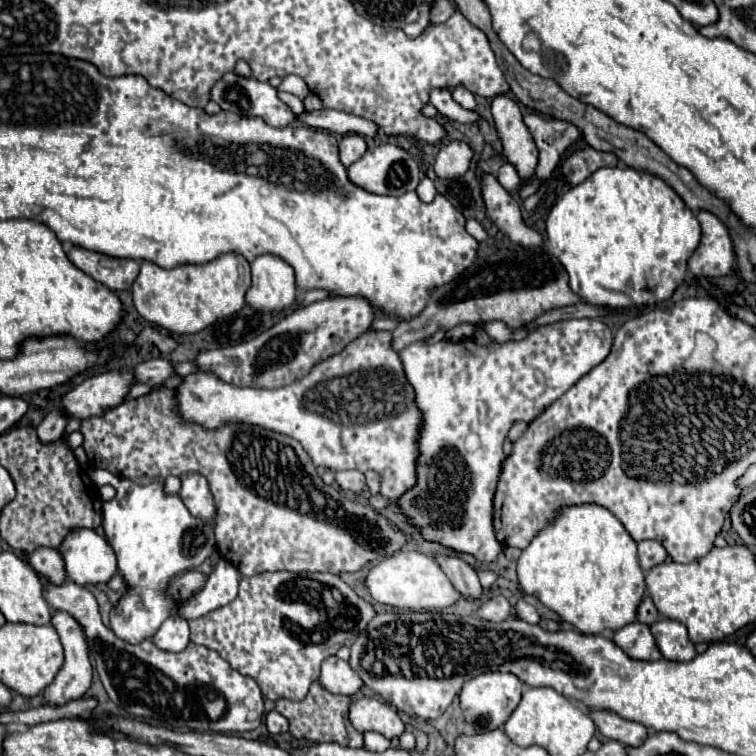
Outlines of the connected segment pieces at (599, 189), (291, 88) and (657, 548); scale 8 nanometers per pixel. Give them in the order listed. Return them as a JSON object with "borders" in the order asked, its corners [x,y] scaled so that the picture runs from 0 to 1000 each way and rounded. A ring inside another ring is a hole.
{"borders":[[[[795,221],[731,271],[724,287],[724,316],[726,335],[737,337],[753,364],[755,382],[774,401],[803,409],[866,406],[909,369],[909,345],[925,324],[927,300],[917,279],[872,234],[837,221]]],[[[380,99],[380,102],[374,102],[374,107],[369,112],[369,120],[380,120],[380,123],[388,123],[388,126],[403,131],[403,126],[409,123],[409,115],[403,112],[403,107],[398,102]]],[[[848,716],[843,718],[843,726],[845,726],[845,747],[851,755],[858,755],[861,750],[882,739],[882,729],[869,716]]]]}

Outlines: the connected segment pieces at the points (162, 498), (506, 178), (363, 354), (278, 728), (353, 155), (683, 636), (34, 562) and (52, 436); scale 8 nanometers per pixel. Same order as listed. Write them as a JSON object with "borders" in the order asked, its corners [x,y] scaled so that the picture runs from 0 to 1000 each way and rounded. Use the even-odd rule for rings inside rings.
{"borders":[[[[118,620],[118,632],[128,644],[149,642],[155,647],[152,660],[147,660],[136,668],[136,700],[139,700],[142,718],[147,721],[147,726],[152,726],[155,755],[163,763],[168,782],[160,787],[152,806],[147,808],[147,832],[163,848],[181,853],[181,851],[202,843],[208,837],[210,827],[221,816],[234,811],[231,792],[218,787],[221,774],[231,761],[237,761],[239,755],[258,753],[284,729],[282,694],[274,694],[271,689],[255,684],[250,679],[250,673],[242,668],[242,663],[237,660],[237,655],[218,655],[216,639],[205,636],[205,639],[184,642],[184,639],[176,639],[165,631],[152,631],[149,626],[142,626],[139,620]]],[[[665,216],[660,229],[657,229],[657,239],[671,250],[671,253],[681,253],[689,245],[689,234],[684,229],[684,224],[676,216]]],[[[491,438],[491,440],[480,440],[480,446],[472,446],[470,451],[464,451],[464,456],[459,456],[459,462],[454,462],[454,467],[446,467],[443,472],[435,472],[433,478],[422,478],[422,483],[414,483],[411,493],[406,493],[406,499],[398,499],[396,504],[388,504],[380,512],[372,515],[332,515],[332,512],[311,512],[311,509],[300,509],[295,507],[290,499],[284,499],[282,493],[250,493],[247,499],[242,499],[242,504],[237,507],[237,512],[231,515],[231,533],[234,533],[234,546],[237,552],[242,552],[242,557],[253,560],[253,562],[263,562],[269,567],[290,567],[298,560],[329,560],[329,562],[343,562],[348,567],[358,567],[364,573],[374,573],[382,575],[388,581],[393,581],[401,594],[406,594],[411,610],[417,610],[419,618],[430,618],[438,623],[454,623],[454,620],[472,620],[472,623],[485,623],[493,620],[504,628],[504,655],[515,663],[522,663],[530,657],[530,652],[536,652],[538,647],[544,647],[549,642],[549,610],[552,610],[552,575],[554,575],[554,560],[557,560],[557,546],[549,536],[549,520],[546,512],[541,509],[541,504],[536,501],[533,485],[530,485],[530,475],[528,470],[517,462],[517,440],[515,438]]],[[[364,938],[351,946],[351,959],[353,959],[358,972],[369,972],[369,970],[382,967],[382,954],[372,943],[366,943]]],[[[470,176],[454,179],[454,184],[448,187],[448,208],[456,221],[470,216],[475,208],[480,208],[483,200],[485,200],[485,189],[478,179],[470,179]]],[[[872,819],[861,829],[869,858],[885,874],[914,874],[919,864],[919,853],[911,848],[909,832],[890,819]]],[[[52,724],[38,734],[38,745],[46,755],[52,755],[54,761],[60,761],[67,771],[81,774],[89,763],[86,763],[86,753],[83,753],[83,739],[73,726],[65,724]]],[[[70,541],[70,544],[54,557],[54,562],[49,565],[49,578],[52,578],[52,583],[57,583],[57,586],[70,586],[70,583],[75,583],[75,581],[83,575],[86,562],[89,562],[89,549],[81,546],[78,541]]]]}

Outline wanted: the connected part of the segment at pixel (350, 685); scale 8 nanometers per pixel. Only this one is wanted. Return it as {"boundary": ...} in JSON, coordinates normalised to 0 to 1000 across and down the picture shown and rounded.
{"boundary":[[[433,869],[425,880],[425,893],[422,903],[438,914],[438,917],[454,917],[454,919],[467,919],[480,909],[480,901],[475,893],[462,882],[459,874],[451,874],[448,869]]]}

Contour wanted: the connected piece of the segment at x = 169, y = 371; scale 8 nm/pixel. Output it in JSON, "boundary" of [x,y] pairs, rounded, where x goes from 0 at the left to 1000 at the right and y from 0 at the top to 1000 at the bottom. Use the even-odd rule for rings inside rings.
{"boundary":[[[197,475],[173,488],[176,493],[176,509],[192,507],[197,512],[213,509],[224,496],[229,496],[229,483],[221,475]]]}

